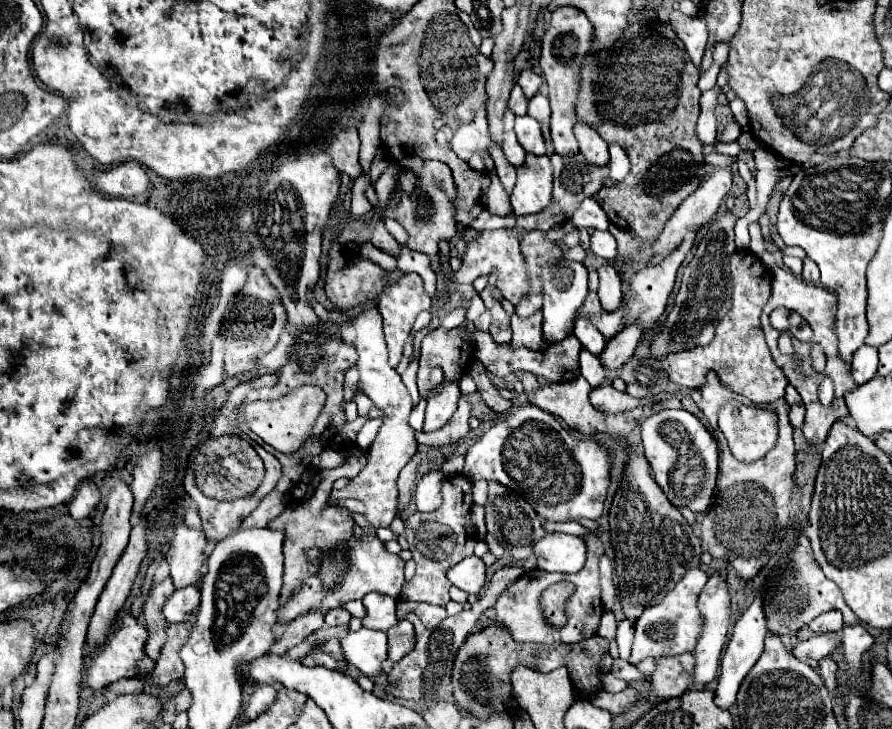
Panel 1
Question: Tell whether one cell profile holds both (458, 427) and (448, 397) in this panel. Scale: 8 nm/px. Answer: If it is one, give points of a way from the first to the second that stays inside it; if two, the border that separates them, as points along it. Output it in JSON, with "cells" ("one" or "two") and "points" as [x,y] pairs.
{"cells":"two","points":[[423,430],[425,432],[434,432],[444,427],[456,412],[462,395]]}

